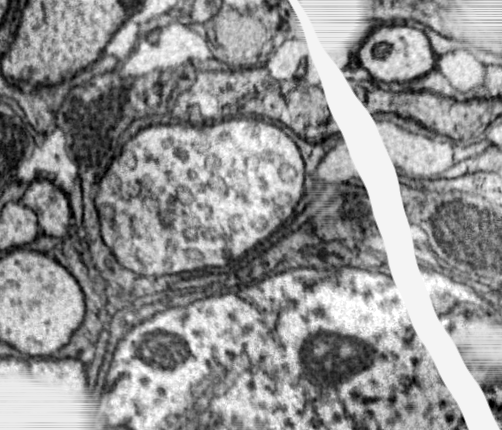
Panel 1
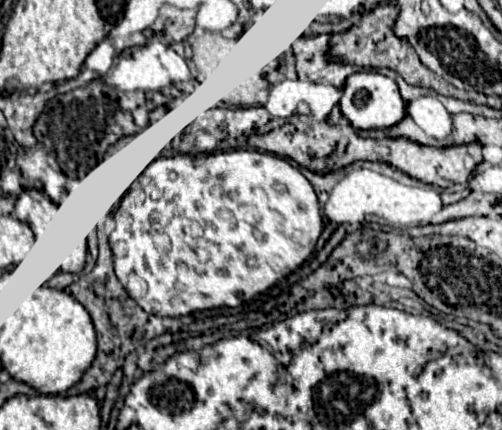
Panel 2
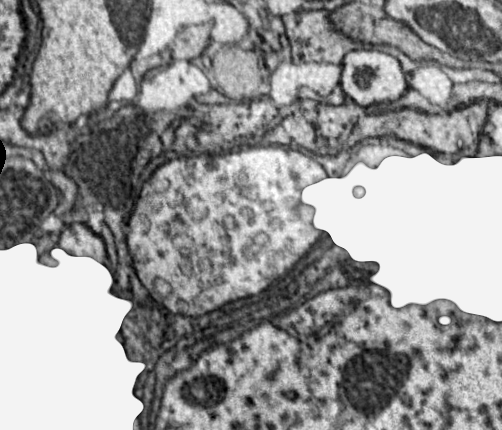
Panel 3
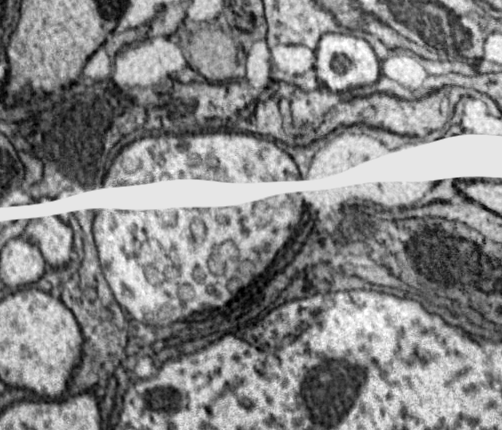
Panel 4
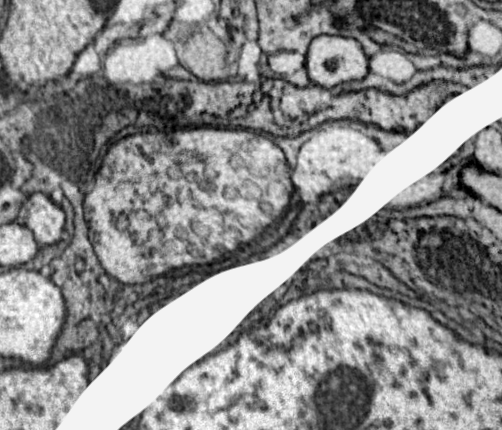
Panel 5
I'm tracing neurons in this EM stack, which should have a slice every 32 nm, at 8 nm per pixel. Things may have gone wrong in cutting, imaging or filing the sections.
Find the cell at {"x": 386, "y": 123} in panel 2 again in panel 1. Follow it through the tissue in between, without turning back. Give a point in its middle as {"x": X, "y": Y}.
{"x": 395, "y": 54}

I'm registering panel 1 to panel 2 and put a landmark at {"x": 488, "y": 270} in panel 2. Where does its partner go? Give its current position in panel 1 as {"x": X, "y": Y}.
{"x": 500, "y": 228}

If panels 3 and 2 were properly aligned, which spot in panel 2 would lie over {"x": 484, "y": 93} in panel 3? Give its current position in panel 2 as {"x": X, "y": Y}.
{"x": 478, "y": 126}

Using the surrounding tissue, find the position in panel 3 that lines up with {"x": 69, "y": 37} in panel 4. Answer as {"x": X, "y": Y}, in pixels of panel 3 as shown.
{"x": 91, "y": 61}

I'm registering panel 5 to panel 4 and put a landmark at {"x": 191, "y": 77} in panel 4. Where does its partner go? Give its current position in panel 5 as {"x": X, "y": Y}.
{"x": 183, "y": 77}

